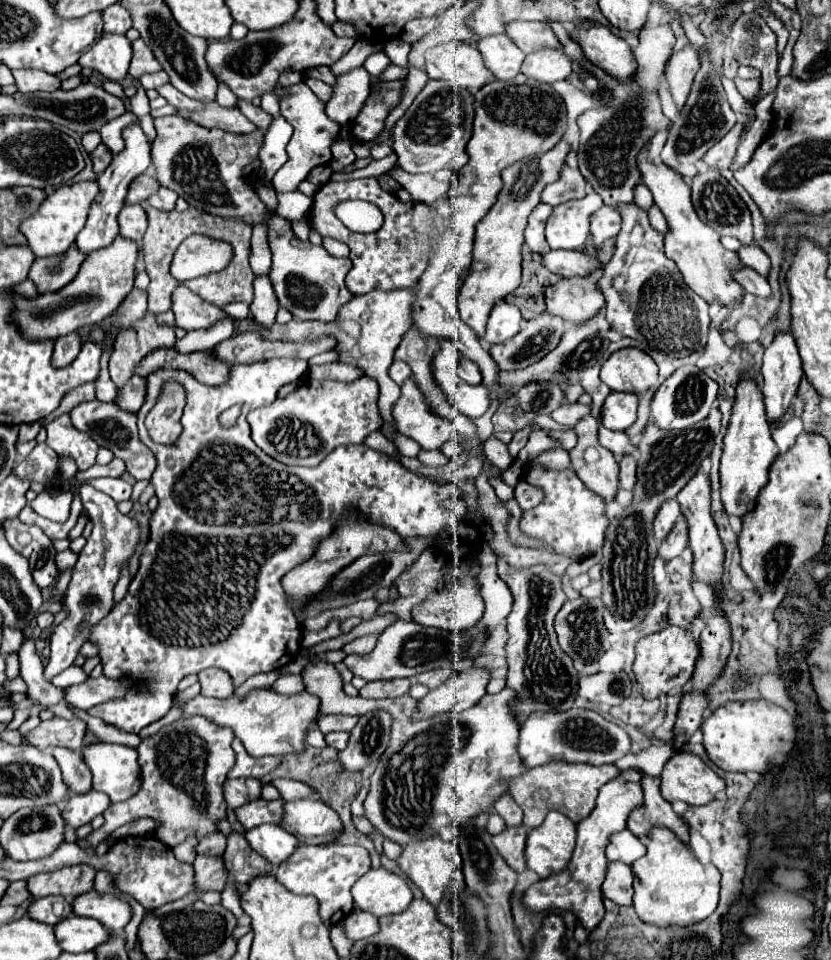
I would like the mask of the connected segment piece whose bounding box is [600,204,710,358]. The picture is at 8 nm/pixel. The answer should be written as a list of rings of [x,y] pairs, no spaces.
[[[634,204],[622,206],[622,230],[616,252],[604,270],[600,288],[604,292],[610,326],[626,338],[642,344],[644,350],[662,352],[670,358],[686,358],[706,346],[708,304],[694,294],[674,262],[664,256],[662,236],[650,228],[648,214]]]

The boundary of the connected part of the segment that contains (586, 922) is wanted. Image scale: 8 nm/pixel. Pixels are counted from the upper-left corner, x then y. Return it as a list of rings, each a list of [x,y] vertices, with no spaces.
[[[624,770],[614,782],[608,782],[606,786],[602,786],[592,814],[576,824],[576,848],[572,852],[568,866],[558,874],[538,880],[524,892],[522,906],[528,912],[570,910],[574,912],[576,918],[580,918],[580,926],[586,932],[592,932],[598,928],[598,924],[602,922],[606,914],[602,904],[602,892],[600,892],[600,886],[606,874],[606,864],[608,864],[604,856],[604,848],[608,846],[608,836],[612,832],[620,832],[626,828],[626,818],[630,810],[642,804],[642,790],[638,786],[638,778],[640,774],[636,770]]]

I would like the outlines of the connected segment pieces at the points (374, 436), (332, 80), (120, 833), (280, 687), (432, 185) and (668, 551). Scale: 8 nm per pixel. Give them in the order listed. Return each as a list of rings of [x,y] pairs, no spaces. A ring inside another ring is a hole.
[[[378,430],[372,432],[372,434],[368,434],[366,440],[364,440],[364,444],[370,446],[370,448],[374,448],[374,450],[378,450],[378,452],[384,452],[384,454],[388,454],[388,456],[394,456],[394,454],[392,454],[392,446],[386,442],[386,438],[384,438]]]
[[[320,66],[318,68],[312,68],[306,72],[306,75],[312,78],[322,80],[330,86],[330,88],[336,88],[336,77],[332,74],[330,67]]]
[[[140,818],[116,829],[112,836],[115,839],[128,836],[144,836],[149,831],[156,831],[158,826],[160,826],[160,823],[151,818]]]
[[[286,674],[286,676],[280,676],[276,680],[272,690],[278,694],[284,694],[284,696],[294,696],[294,694],[304,692],[304,680],[296,674]]]
[[[394,168],[388,172],[394,180],[400,182],[402,188],[406,188],[412,196],[412,200],[416,202],[424,202],[424,204],[432,204],[442,196],[448,196],[450,184],[448,182],[438,182],[434,180],[430,174],[408,174],[400,168]]]
[[[684,518],[684,520],[676,522],[676,526],[664,538],[664,542],[658,548],[658,556],[662,560],[672,560],[674,556],[680,556],[686,546],[688,546],[688,522]]]

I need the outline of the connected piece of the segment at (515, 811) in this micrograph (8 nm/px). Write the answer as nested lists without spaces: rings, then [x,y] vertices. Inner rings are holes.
[[[504,794],[504,796],[494,804],[494,810],[504,818],[506,828],[522,824],[522,810],[520,810],[520,806],[518,806],[508,794]]]

